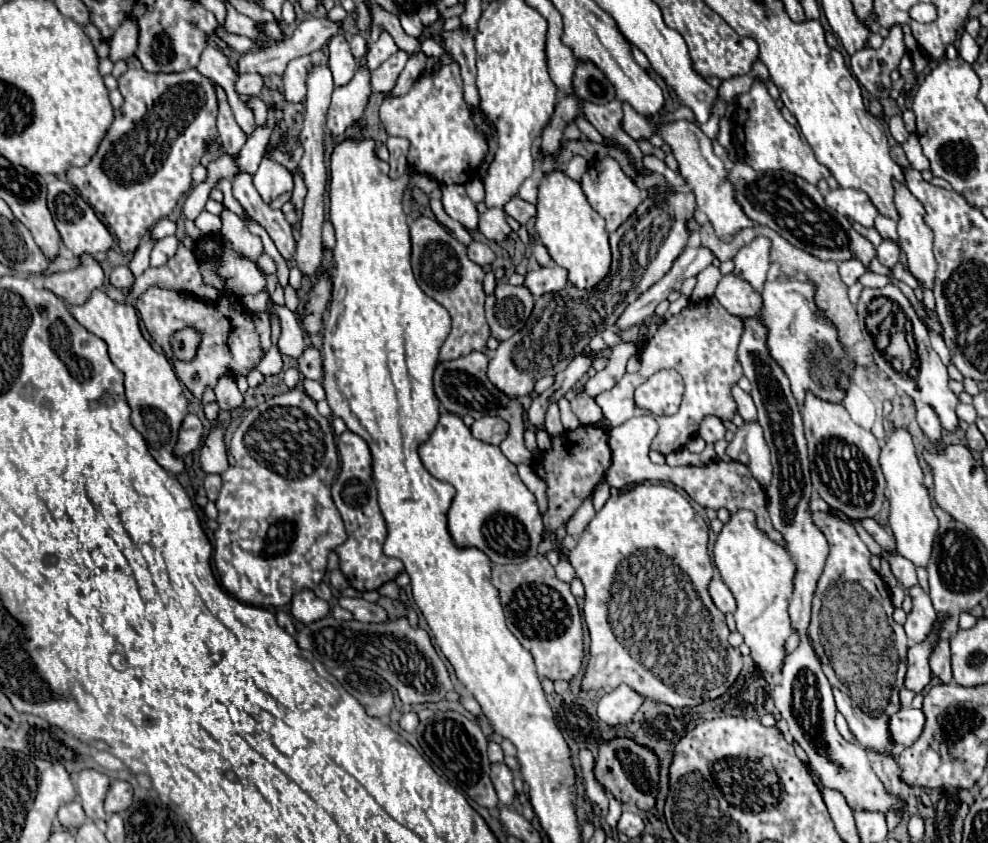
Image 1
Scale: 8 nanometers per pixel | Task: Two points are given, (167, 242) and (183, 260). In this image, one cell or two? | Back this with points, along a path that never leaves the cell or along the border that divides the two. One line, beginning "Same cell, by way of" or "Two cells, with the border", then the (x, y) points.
Two cells, with the border (151, 266), (155, 268), (161, 267), (168, 262), (168, 259), (173, 258), (178, 250), (179, 241)

